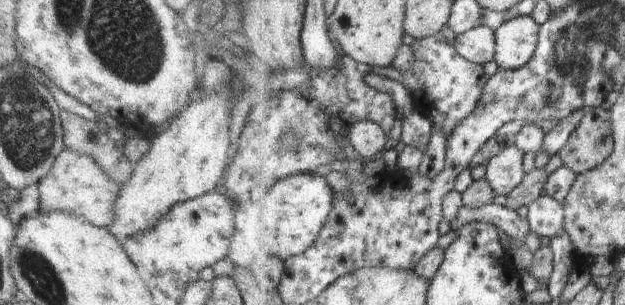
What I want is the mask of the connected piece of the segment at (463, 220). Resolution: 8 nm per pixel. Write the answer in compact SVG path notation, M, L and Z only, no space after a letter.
M490 203L479 209L465 207L459 212L458 218L451 223L451 229L462 229L475 222L491 222L502 229L512 239L525 242L532 227L528 218L523 218L511 207Z

